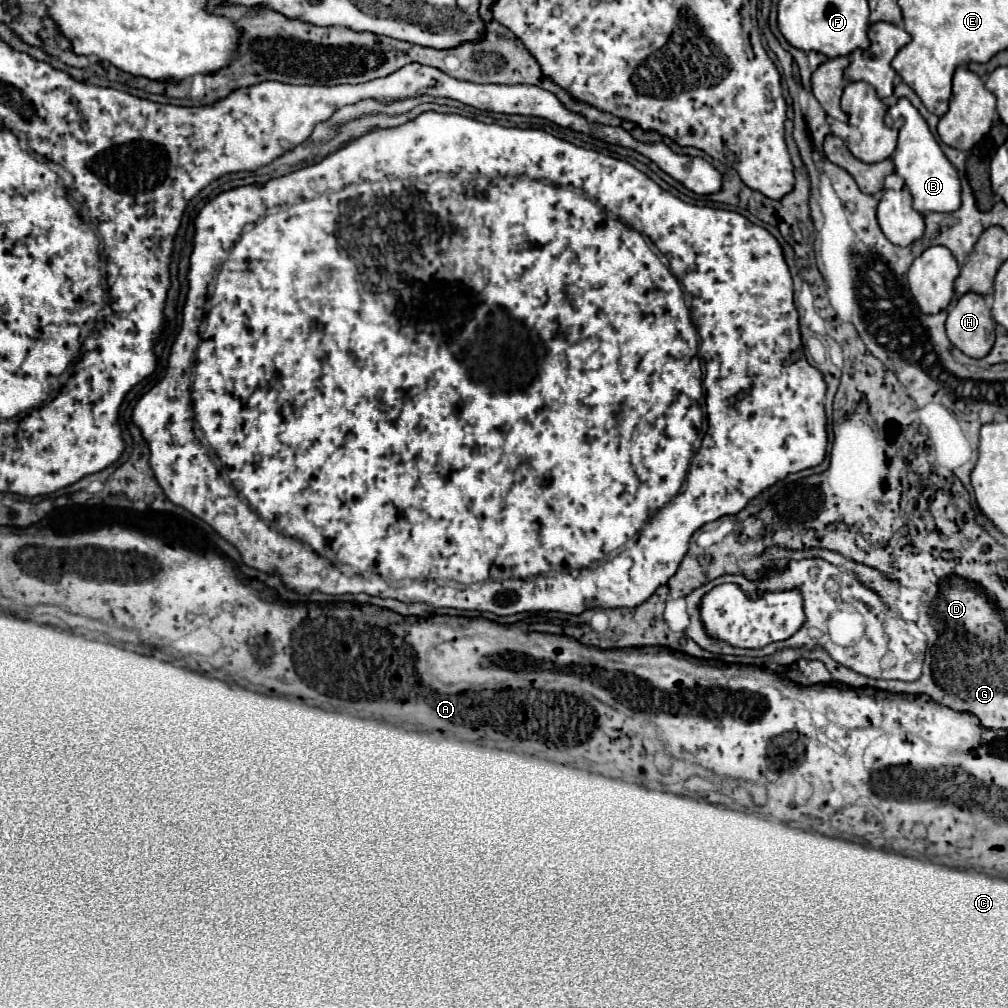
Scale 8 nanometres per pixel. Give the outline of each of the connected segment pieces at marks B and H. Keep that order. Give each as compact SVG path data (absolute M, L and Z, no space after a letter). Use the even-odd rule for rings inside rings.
M900 98L894 106L888 108L888 118L902 120L900 134L898 134L898 146L892 156L896 174L900 174L906 182L906 188L910 190L914 198L914 208L922 214L928 212L954 212L960 208L960 178L954 168L954 164L946 158L940 144L932 136L926 120L922 114L910 104L910 100Z
M964 294L948 312L946 334L970 358L984 358L994 346L992 314L980 294Z

